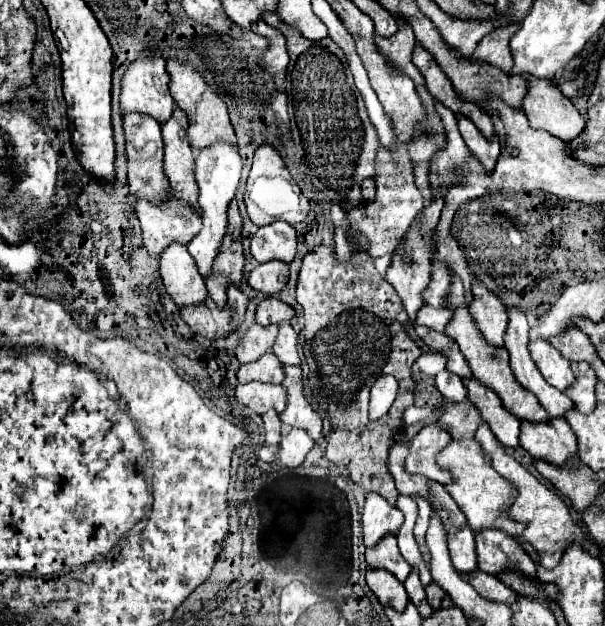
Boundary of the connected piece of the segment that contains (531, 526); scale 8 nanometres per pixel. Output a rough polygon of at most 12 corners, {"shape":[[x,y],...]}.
{"shape":[[482,420],[474,440],[518,492],[508,516],[516,538],[550,556],[584,539],[564,500],[504,452]]}

